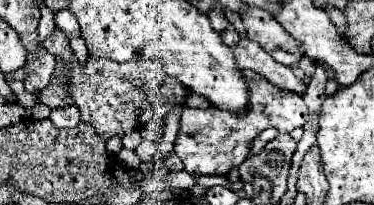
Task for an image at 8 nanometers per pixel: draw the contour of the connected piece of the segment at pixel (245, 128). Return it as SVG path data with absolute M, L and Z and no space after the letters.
M243 72L243 76L249 86L247 112L233 114L227 110L219 110L217 106L209 106L209 108L183 106L181 128L175 140L175 154L183 160L185 170L193 178L227 174L233 166L239 166L249 156L249 144L265 128L273 126L279 132L291 132L309 120L307 106L299 94L281 92L269 80L251 78L247 76L247 72Z

